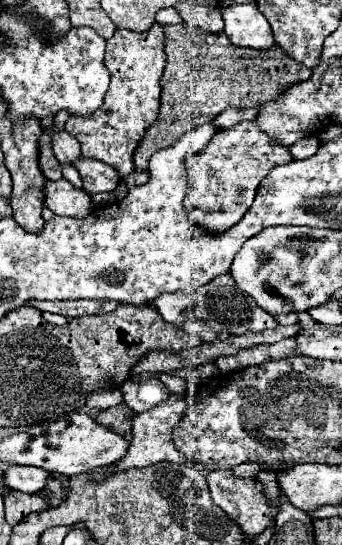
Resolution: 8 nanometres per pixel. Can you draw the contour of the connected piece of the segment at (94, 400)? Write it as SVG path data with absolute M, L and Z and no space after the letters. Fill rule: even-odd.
M115 389L115 391L95 391L87 397L85 407L87 409L109 409L113 405L119 405L121 401L123 401L123 397L121 397L119 389Z

